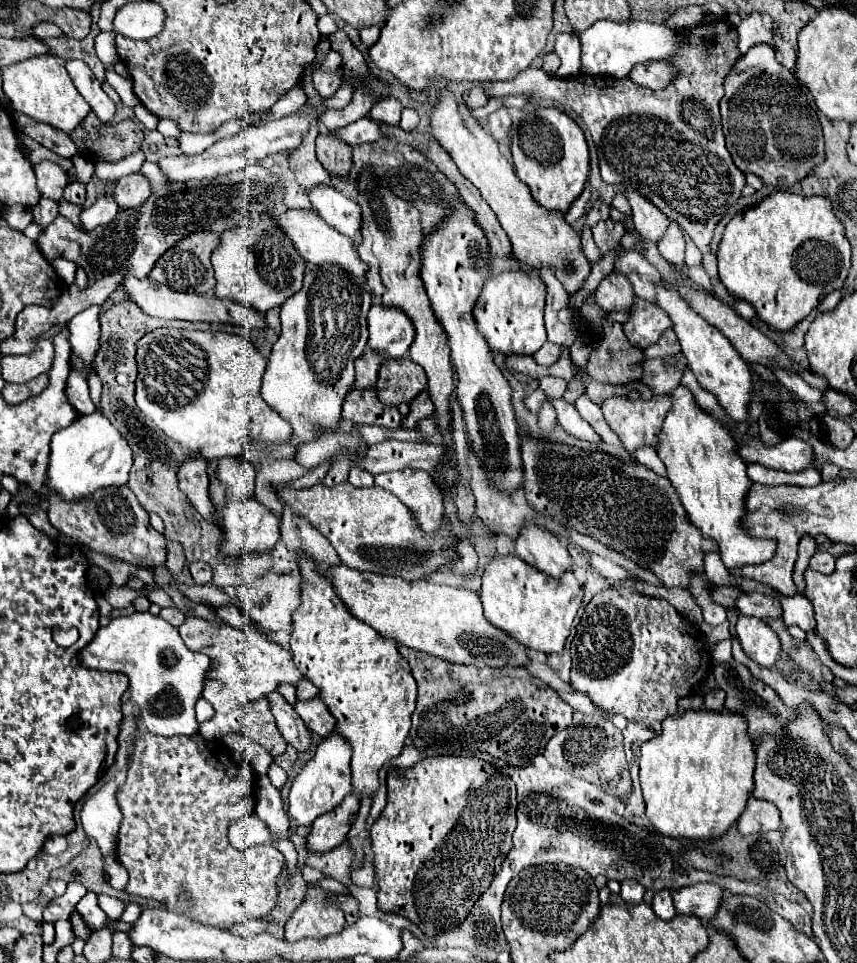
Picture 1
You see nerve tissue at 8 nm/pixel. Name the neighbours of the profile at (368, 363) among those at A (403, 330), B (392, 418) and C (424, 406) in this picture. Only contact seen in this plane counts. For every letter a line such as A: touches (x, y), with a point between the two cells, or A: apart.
A: touches (375, 352)
B: touches (362, 390)
C: apart

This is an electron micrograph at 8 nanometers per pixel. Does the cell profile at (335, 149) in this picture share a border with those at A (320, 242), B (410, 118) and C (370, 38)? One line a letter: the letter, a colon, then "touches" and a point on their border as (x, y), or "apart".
A: apart
B: apart
C: apart

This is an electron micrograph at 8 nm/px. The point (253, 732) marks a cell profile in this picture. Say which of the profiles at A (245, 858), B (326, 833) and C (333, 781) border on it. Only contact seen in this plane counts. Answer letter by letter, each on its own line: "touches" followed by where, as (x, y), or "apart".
A: touches (209, 738)
B: apart
C: apart

